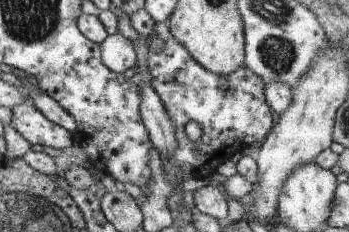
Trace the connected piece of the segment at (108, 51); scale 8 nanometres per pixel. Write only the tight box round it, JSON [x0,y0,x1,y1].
[100,34,137,73]

